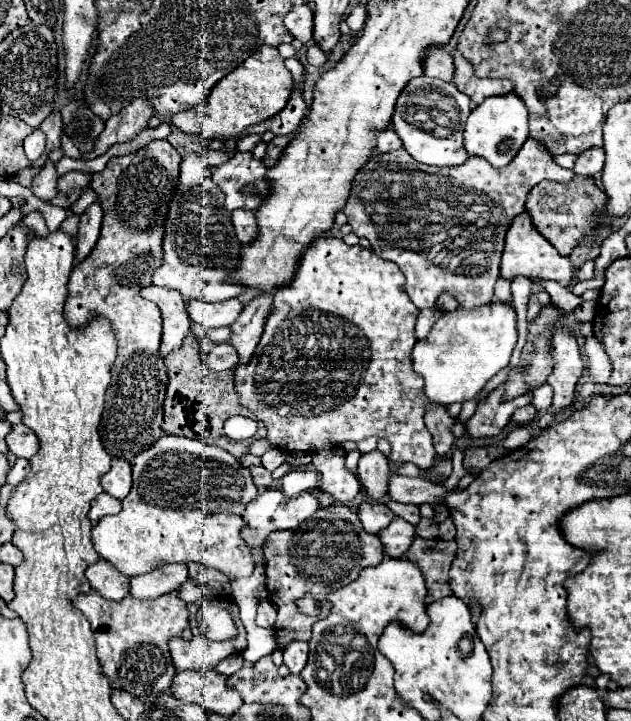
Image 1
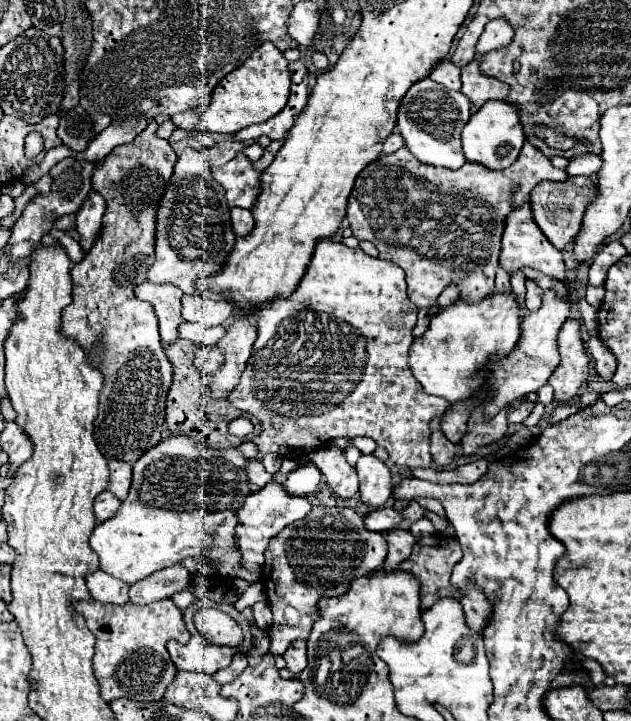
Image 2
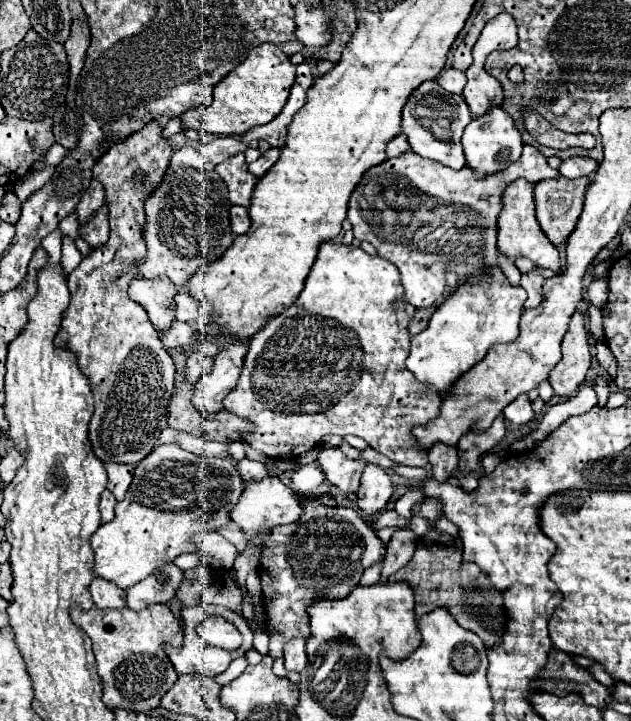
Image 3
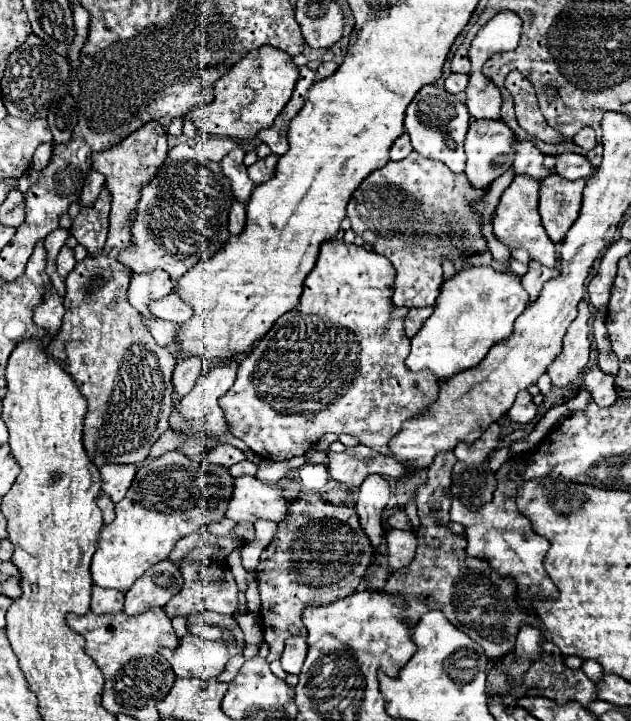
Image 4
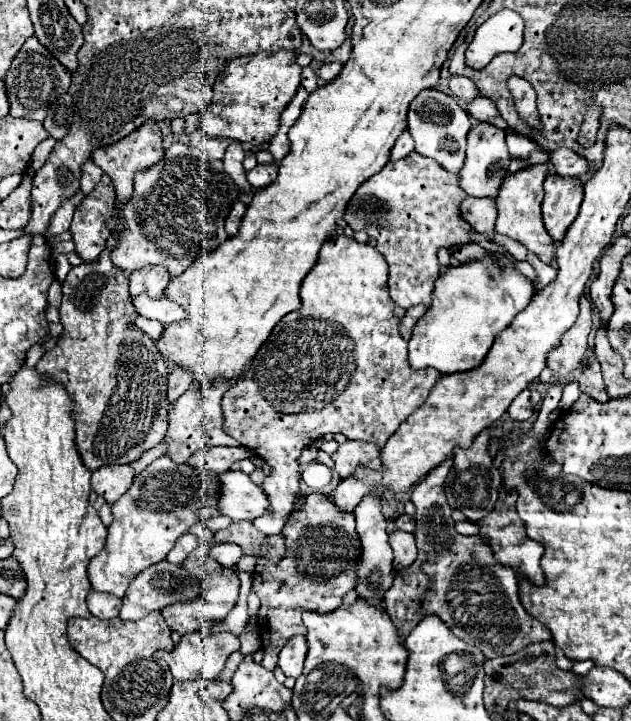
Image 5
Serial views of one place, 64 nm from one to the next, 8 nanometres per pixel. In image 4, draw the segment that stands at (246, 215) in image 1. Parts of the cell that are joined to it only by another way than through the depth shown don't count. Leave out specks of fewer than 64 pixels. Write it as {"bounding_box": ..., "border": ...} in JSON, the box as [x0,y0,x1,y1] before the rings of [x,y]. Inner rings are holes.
{"bounding_box":[228,202,246,234],"border":[[[234,202],[228,216],[228,230],[230,234],[240,234],[246,224],[246,206],[242,202]]]}

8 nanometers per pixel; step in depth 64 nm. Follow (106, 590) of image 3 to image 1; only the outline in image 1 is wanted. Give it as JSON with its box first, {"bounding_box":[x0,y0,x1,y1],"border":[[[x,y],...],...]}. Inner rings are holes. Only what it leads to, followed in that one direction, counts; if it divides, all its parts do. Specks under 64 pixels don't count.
{"bounding_box":[86,560,130,600],"border":[[[98,560],[96,564],[92,564],[86,570],[86,578],[92,590],[96,590],[106,600],[122,600],[130,592],[130,580],[116,568],[112,568],[112,564],[108,564],[106,560]]]}

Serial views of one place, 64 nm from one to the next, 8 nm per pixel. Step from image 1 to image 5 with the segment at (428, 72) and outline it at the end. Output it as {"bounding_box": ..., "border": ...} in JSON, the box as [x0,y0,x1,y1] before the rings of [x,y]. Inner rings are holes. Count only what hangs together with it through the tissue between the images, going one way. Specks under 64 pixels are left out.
{"bounding_box":[450,76,478,102],"border":[[[452,76],[450,80],[450,90],[452,90],[452,96],[462,100],[462,102],[470,102],[472,98],[478,96],[478,88],[476,84],[470,80],[470,78],[464,78],[464,76]]]}

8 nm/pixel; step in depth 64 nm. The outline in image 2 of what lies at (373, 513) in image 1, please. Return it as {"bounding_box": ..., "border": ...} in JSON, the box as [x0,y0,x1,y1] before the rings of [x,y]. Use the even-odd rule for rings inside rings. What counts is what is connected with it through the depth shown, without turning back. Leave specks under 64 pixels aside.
{"bounding_box":[364,508,402,532],"border":[[[378,508],[374,512],[368,512],[368,516],[364,518],[366,528],[374,530],[374,532],[382,532],[382,530],[390,530],[394,526],[398,526],[402,522],[402,514],[396,512],[394,508]]]}

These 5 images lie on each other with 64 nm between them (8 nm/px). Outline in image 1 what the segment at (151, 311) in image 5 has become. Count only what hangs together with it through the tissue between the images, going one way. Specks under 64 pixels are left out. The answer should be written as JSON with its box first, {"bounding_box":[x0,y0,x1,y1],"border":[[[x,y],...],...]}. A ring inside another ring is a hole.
{"bounding_box":[186,298,244,328],"border":[[[238,298],[224,300],[224,302],[206,302],[206,300],[188,300],[186,302],[188,318],[206,328],[230,326],[240,316],[242,308],[244,306],[240,304]]]}

